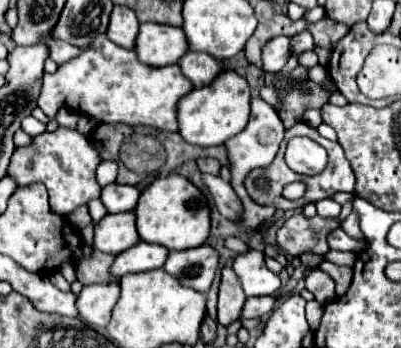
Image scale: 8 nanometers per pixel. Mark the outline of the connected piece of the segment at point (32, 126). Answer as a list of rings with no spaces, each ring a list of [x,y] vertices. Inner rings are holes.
[[[25,117],[25,121],[21,121],[21,129],[25,131],[25,133],[29,133],[31,137],[35,137],[35,135],[39,135],[39,133],[43,133],[45,131],[45,125],[41,123],[41,121],[37,121],[35,117]]]

